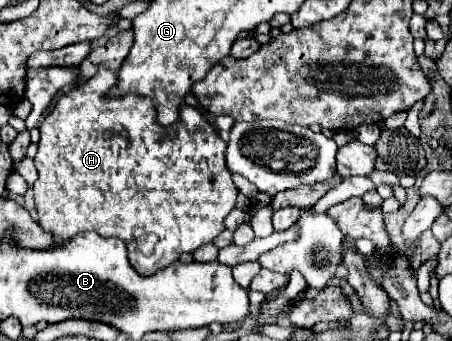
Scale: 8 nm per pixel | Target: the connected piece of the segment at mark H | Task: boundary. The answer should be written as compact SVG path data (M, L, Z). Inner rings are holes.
M100 69L90 81L76 85L76 89L58 99L52 113L40 125L40 143L34 159L38 179L32 189L40 227L46 233L60 241L80 231L118 237L128 247L130 265L142 275L152 275L178 261L182 253L194 253L200 245L212 243L224 231L224 219L236 207L240 191L226 169L226 143L210 123L204 129L204 119L196 111L184 111L190 105L182 105L182 121L162 127L152 115L150 99L136 95L106 99L104 93L114 83L116 73ZM152 235L154 243L144 247L142 239Z

